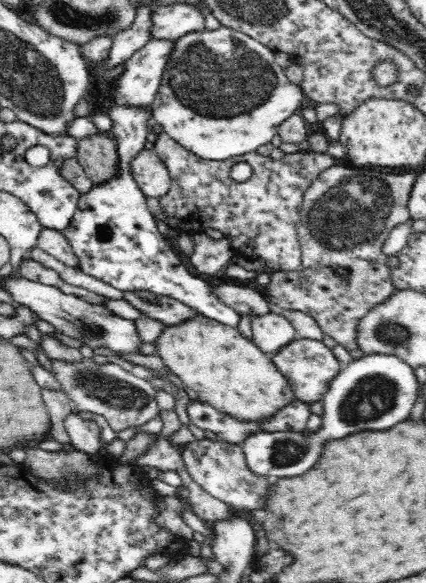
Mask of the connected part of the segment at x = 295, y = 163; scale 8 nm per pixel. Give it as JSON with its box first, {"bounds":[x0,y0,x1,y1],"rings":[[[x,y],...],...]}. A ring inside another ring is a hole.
{"bounds":[154,132,336,270],"rings":[[[162,132],[157,135],[157,143],[154,145],[154,151],[157,153],[157,156],[162,161],[162,163],[166,166],[169,171],[171,177],[171,186],[170,191],[159,199],[159,203],[162,206],[163,213],[166,214],[165,222],[166,224],[172,228],[176,228],[179,231],[187,230],[188,233],[200,232],[205,229],[217,229],[221,231],[226,238],[230,240],[230,244],[232,244],[232,248],[235,249],[236,255],[242,257],[248,257],[249,259],[262,259],[265,262],[265,265],[270,267],[271,270],[299,270],[300,269],[300,261],[301,261],[301,247],[297,238],[296,233],[296,222],[299,220],[299,209],[301,208],[301,201],[303,200],[304,192],[308,185],[310,185],[311,181],[314,181],[319,176],[319,173],[322,173],[325,169],[336,165],[335,158],[329,155],[328,153],[320,153],[320,152],[312,152],[306,149],[303,149],[296,153],[284,154],[279,159],[272,159],[266,157],[262,154],[258,154],[258,152],[248,152],[244,155],[234,156],[225,160],[207,160],[203,157],[198,157],[195,153],[188,151],[188,149],[182,147],[178,144],[170,135]],[[238,162],[246,162],[252,168],[252,175],[249,179],[238,182],[230,177],[231,167]]]}

